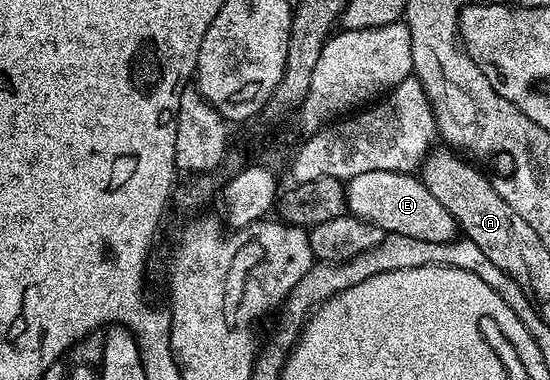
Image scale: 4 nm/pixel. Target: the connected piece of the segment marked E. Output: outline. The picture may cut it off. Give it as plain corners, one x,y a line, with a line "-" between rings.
364,171
364,175
349,178
345,187
347,210
380,227
387,235
408,235
408,239
424,239
424,243
448,243
459,236
458,220
411,173

